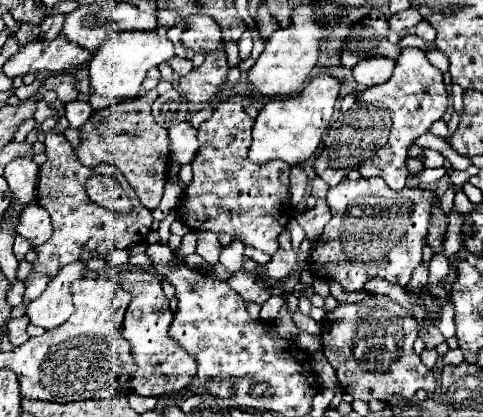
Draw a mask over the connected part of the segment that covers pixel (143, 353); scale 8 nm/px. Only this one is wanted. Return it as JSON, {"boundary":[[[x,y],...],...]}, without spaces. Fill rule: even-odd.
{"boundary":[[[152,270],[122,272],[120,284],[132,294],[132,302],[126,310],[122,336],[130,342],[132,358],[136,364],[136,380],[130,380],[130,388],[140,396],[166,396],[186,388],[196,374],[194,358],[168,336],[172,324],[172,310],[168,298],[162,292],[162,282]]]}

